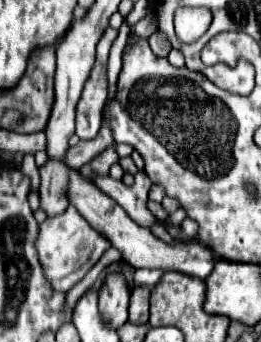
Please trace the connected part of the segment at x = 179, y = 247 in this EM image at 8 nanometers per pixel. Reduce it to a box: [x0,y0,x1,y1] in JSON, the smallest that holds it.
[67,169,215,279]

